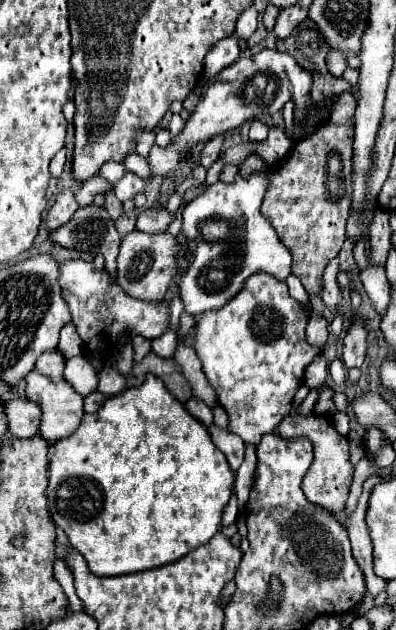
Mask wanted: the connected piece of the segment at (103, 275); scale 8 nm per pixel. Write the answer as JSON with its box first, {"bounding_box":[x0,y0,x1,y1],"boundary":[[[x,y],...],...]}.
{"bounding_box":[58,259,168,355],"boundary":[[[74,259],[60,261],[58,269],[60,269],[58,283],[62,287],[62,299],[66,301],[70,309],[72,323],[76,325],[86,349],[102,351],[110,355],[118,343],[118,337],[124,333],[136,331],[144,335],[146,339],[154,339],[168,329],[168,305],[166,303],[148,305],[148,303],[128,297],[118,287],[118,283],[110,285],[110,277],[106,269],[96,271],[92,263],[74,261]]]}

